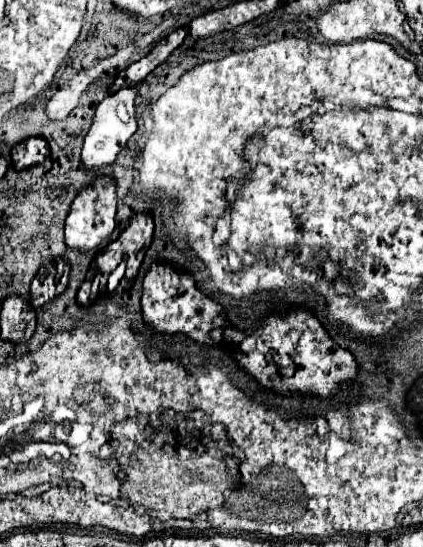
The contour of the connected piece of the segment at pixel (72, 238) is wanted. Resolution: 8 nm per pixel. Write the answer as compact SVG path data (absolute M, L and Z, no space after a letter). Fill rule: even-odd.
M97 178L89 188L83 188L71 204L71 212L65 220L65 244L71 250L89 252L97 248L115 230L115 182L113 178Z

